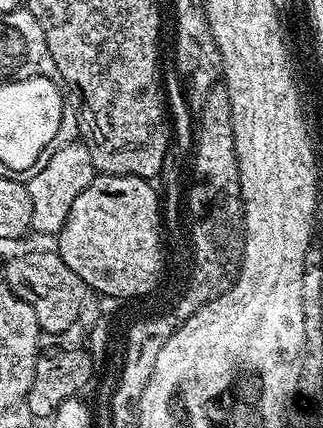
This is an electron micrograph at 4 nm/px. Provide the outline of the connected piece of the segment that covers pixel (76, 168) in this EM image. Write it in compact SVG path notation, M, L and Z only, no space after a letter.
M68 142L65 146L59 146L43 159L42 165L26 182L30 200L34 204L32 230L41 230L44 234L52 234L51 236L59 235L60 229L66 224L66 216L70 216L70 207L74 205L74 200L78 200L78 195L92 183L98 173L85 143Z

